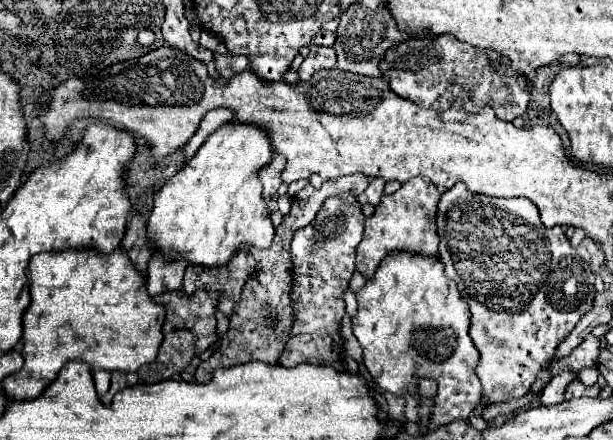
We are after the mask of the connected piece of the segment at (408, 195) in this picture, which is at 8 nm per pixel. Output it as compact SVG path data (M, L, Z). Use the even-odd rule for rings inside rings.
M413 178L407 184L403 184L395 194L383 196L381 202L375 206L375 214L365 218L365 236L361 244L357 246L357 260L355 266L357 270L365 276L371 278L375 274L375 268L379 262L391 254L393 250L409 250L409 252L419 252L419 254L431 254L439 256L437 244L437 224L435 224L435 212L437 212L437 202L439 202L439 190L435 184L427 182L425 178Z

